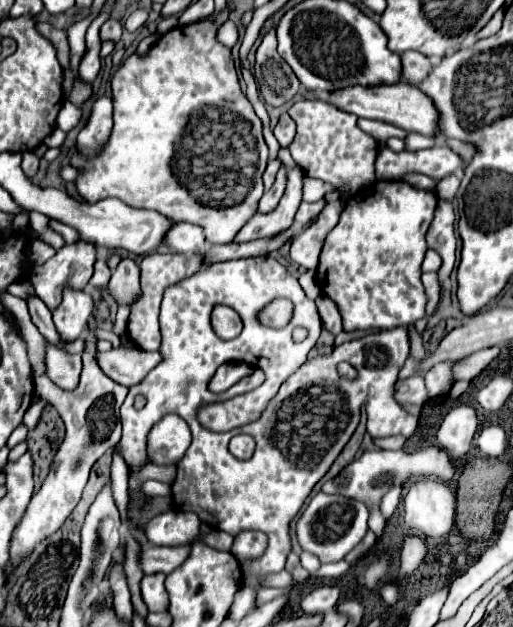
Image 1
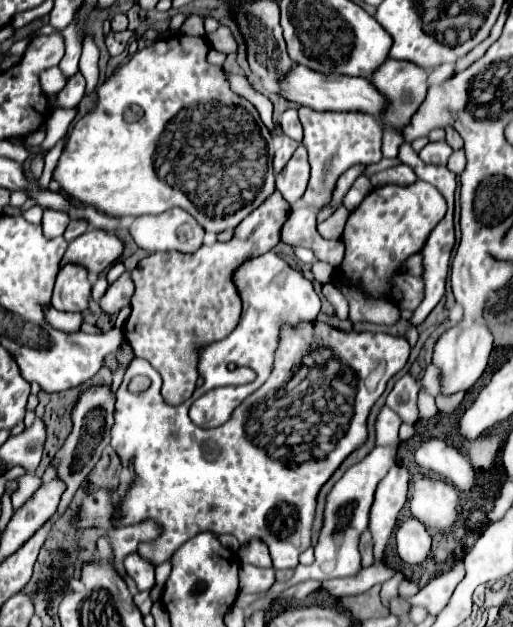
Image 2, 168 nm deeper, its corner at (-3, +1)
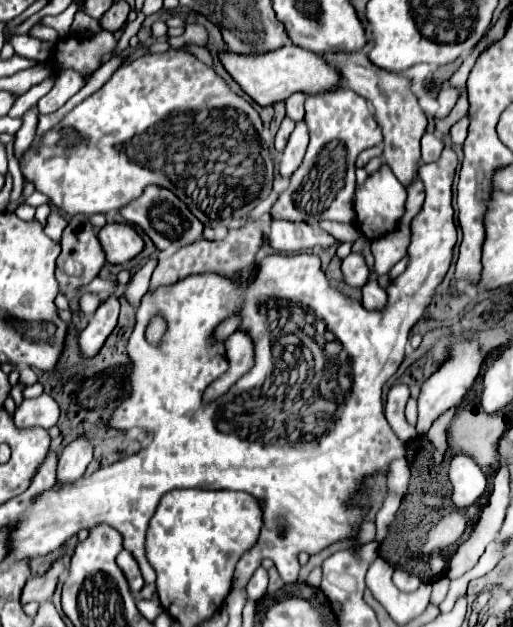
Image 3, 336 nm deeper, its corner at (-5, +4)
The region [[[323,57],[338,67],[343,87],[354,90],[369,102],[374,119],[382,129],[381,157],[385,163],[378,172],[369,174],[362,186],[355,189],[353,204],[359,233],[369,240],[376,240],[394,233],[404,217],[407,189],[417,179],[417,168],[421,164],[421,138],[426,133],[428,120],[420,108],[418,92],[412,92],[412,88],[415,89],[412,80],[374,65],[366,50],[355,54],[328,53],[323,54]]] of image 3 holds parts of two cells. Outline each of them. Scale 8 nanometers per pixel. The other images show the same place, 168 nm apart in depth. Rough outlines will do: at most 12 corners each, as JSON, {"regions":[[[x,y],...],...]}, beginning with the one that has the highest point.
{"regions":[[[366,50],[328,53],[343,87],[369,102],[381,157],[409,187],[428,125],[412,80]],[[386,163],[354,193],[356,227],[369,240],[394,233],[408,187]]]}

